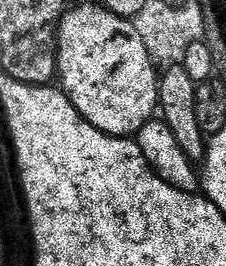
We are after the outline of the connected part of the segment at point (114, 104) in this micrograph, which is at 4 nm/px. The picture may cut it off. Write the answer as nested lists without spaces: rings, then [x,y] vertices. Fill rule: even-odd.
[[[114,18],[111,30],[89,30],[89,44],[77,44],[77,38],[81,42],[81,34],[55,38],[60,89],[69,96],[69,101],[75,106],[75,110],[79,110],[81,117],[100,132],[122,138],[136,137],[141,127],[154,119],[158,111],[159,72],[148,56],[147,47],[136,34],[131,19],[126,18],[119,24]]]

